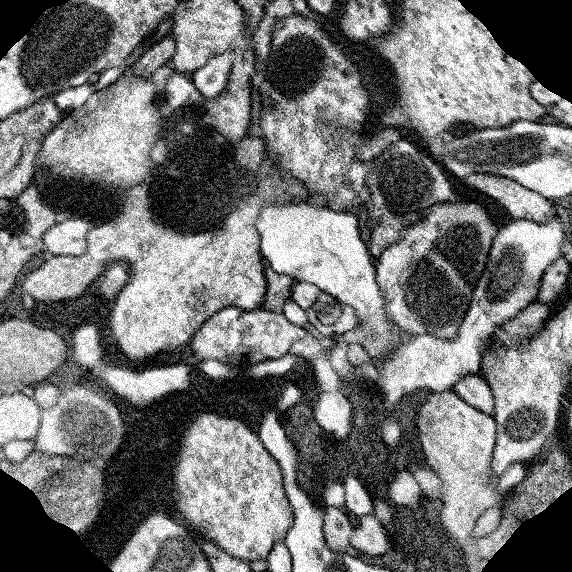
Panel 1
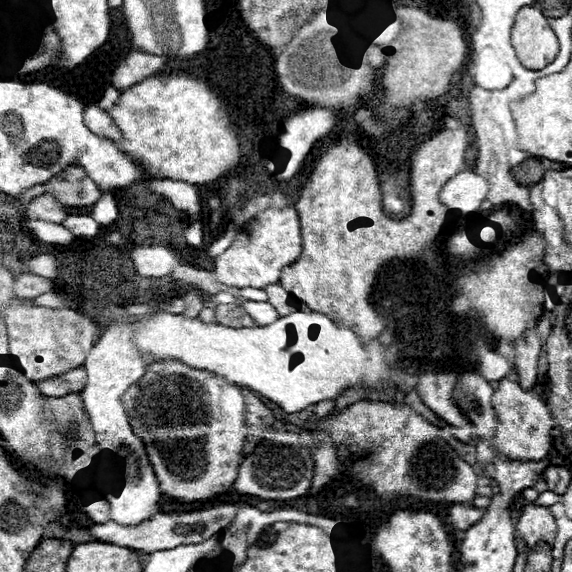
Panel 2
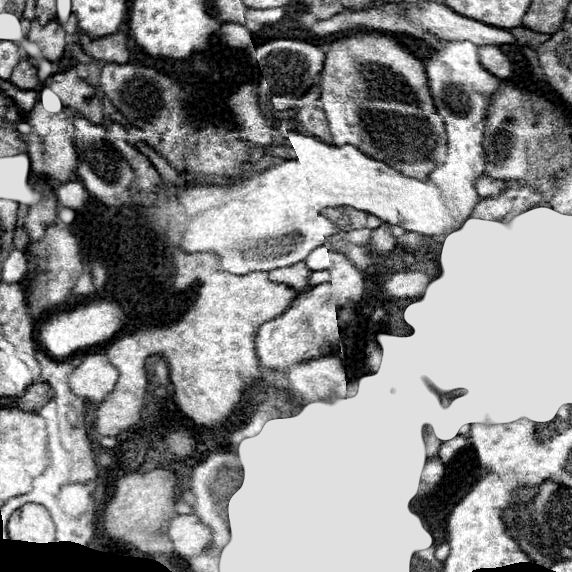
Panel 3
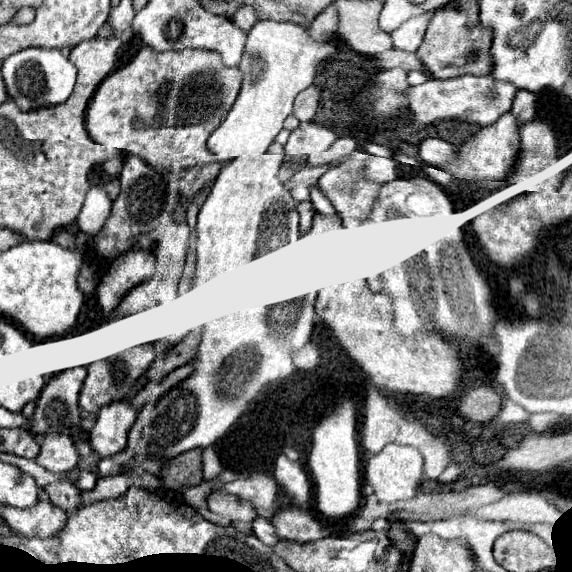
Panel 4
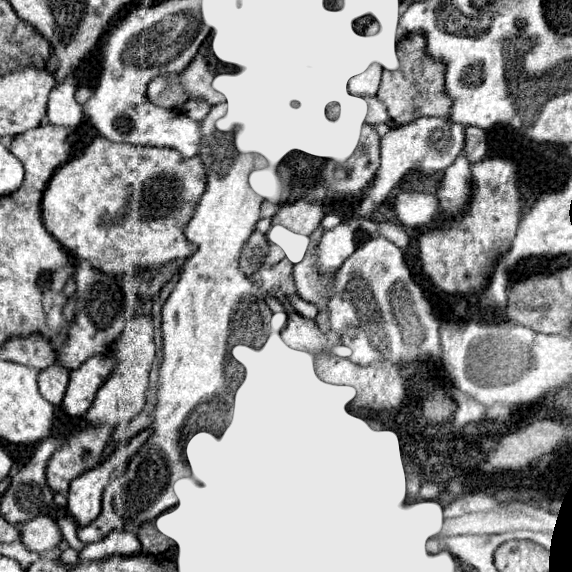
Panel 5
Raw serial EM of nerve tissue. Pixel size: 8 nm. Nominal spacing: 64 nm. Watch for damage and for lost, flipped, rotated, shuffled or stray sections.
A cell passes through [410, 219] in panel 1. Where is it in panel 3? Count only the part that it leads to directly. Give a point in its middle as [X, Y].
[312, 118]

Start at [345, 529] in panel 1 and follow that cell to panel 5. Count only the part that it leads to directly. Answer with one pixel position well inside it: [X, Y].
[414, 84]

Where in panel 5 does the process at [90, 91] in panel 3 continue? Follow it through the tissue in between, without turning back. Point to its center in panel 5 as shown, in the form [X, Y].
[85, 497]

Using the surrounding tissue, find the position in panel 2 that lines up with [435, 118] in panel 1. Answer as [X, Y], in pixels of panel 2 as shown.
[291, 533]

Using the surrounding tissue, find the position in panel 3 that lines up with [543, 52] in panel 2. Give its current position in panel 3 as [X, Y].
[22, 517]

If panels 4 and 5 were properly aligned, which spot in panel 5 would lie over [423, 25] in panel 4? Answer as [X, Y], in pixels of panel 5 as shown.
[375, 72]

